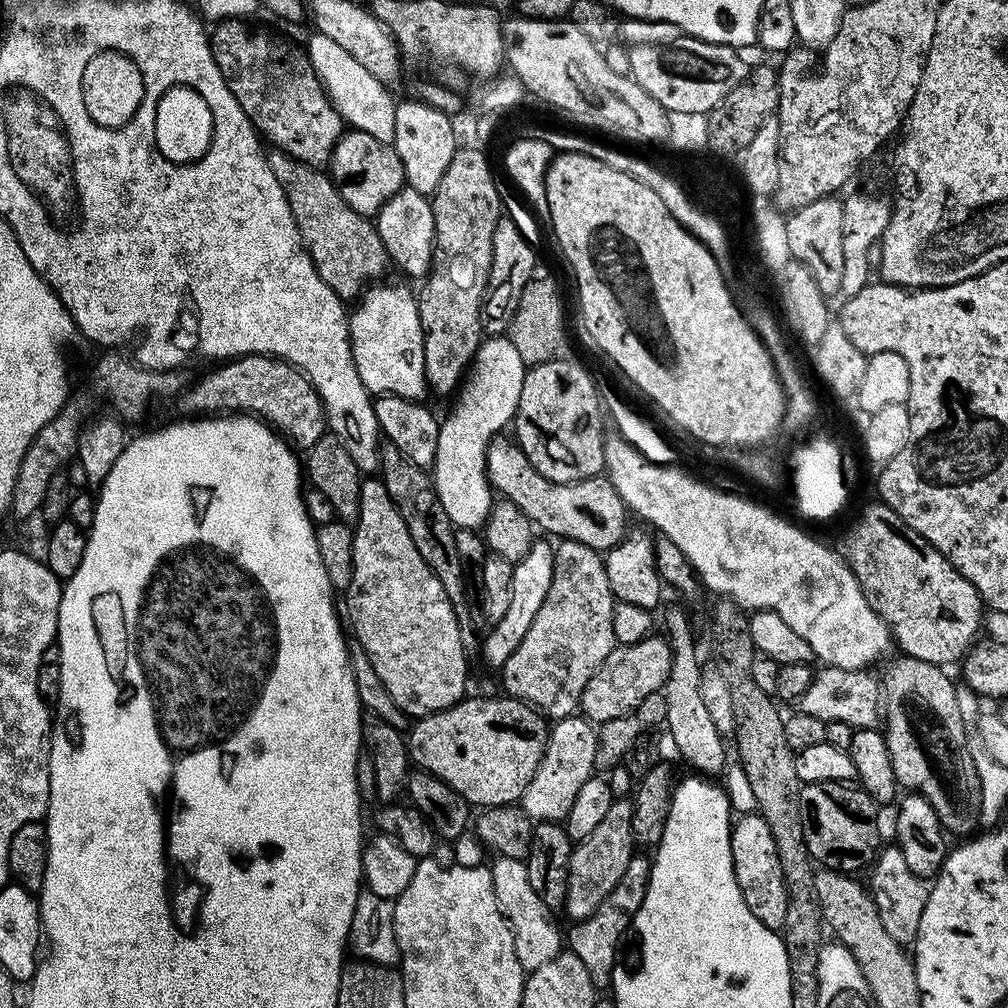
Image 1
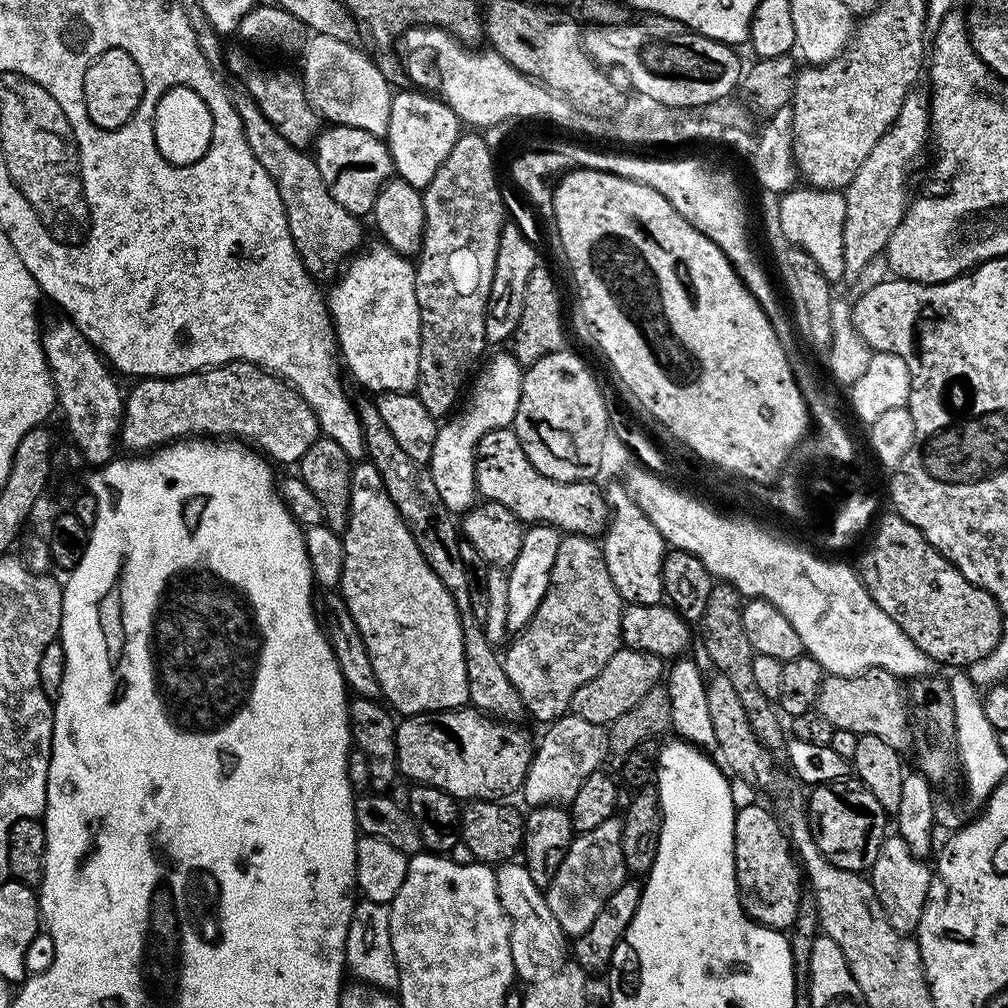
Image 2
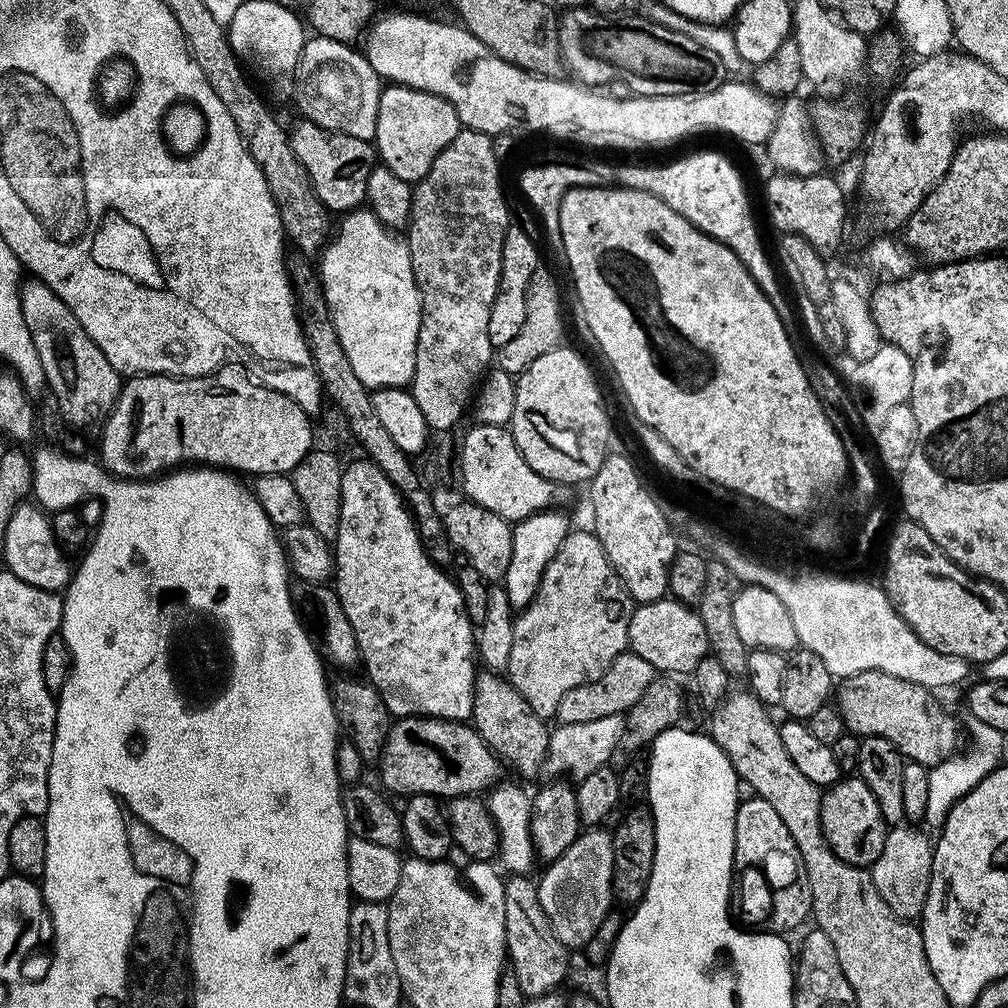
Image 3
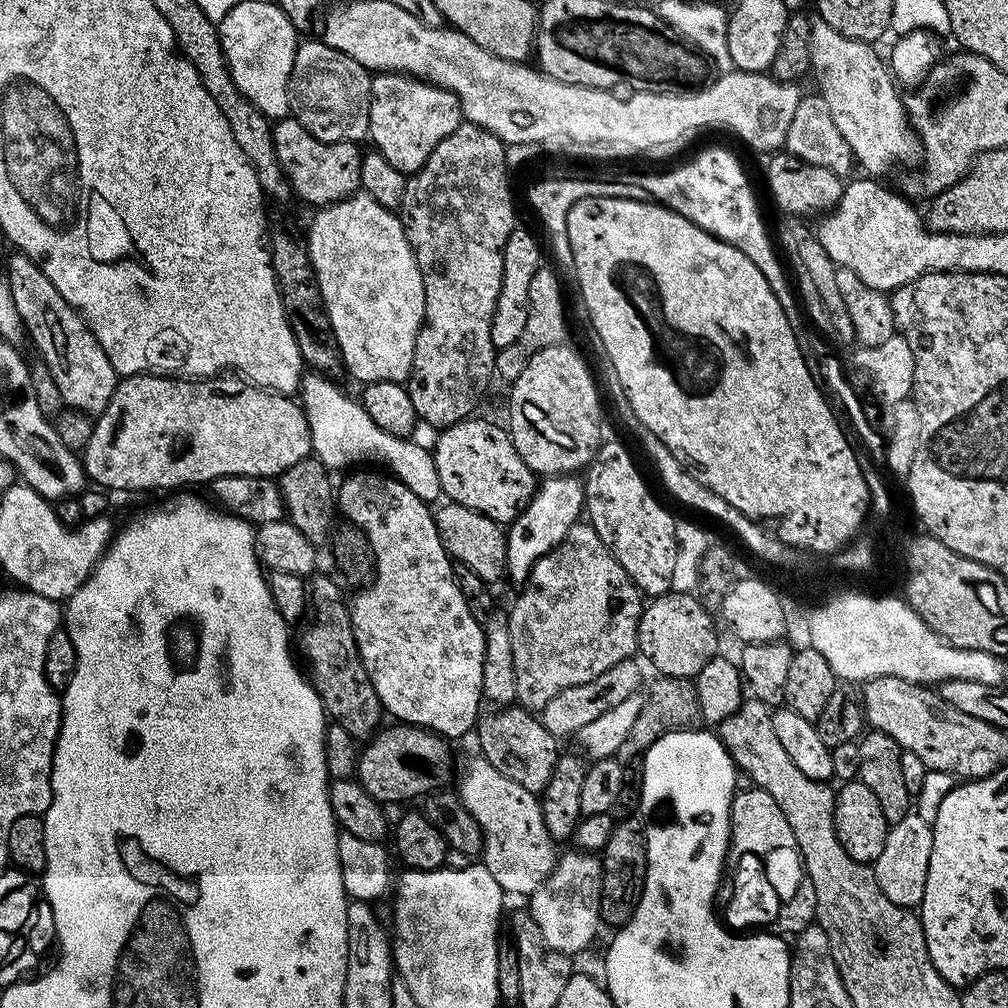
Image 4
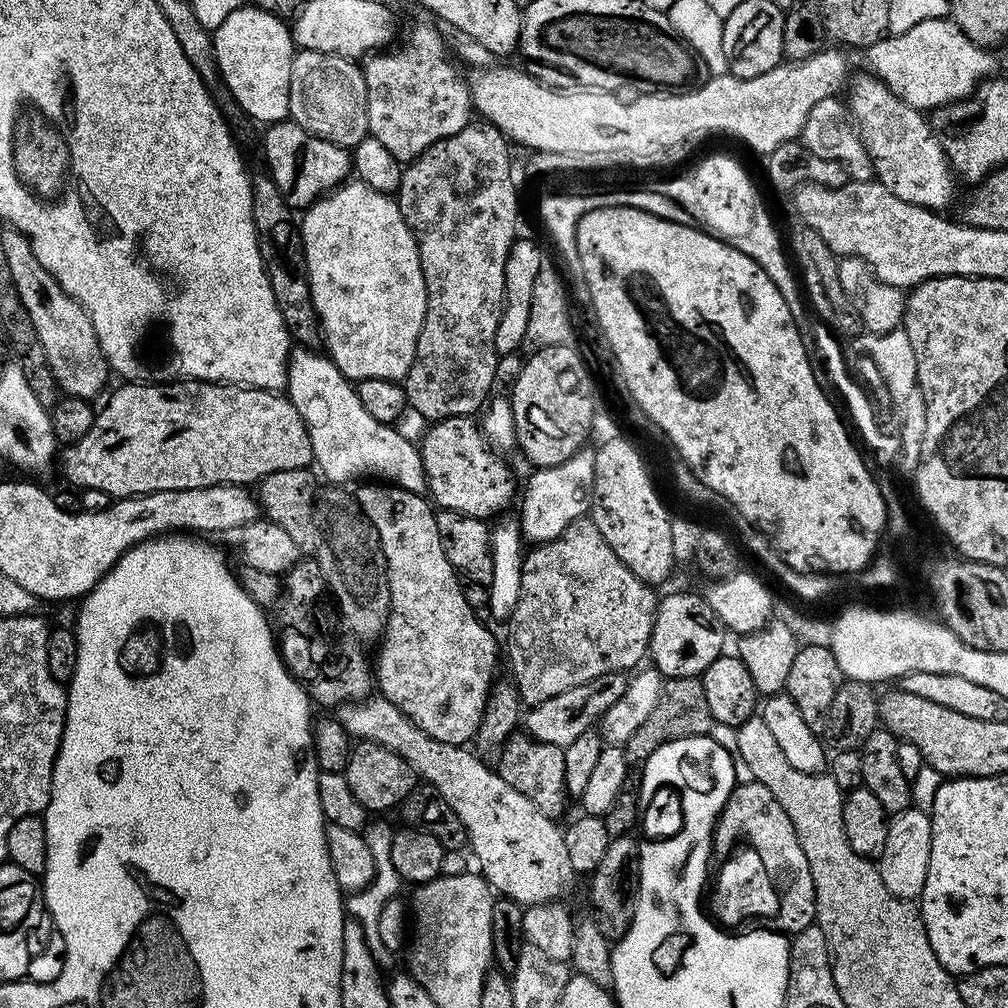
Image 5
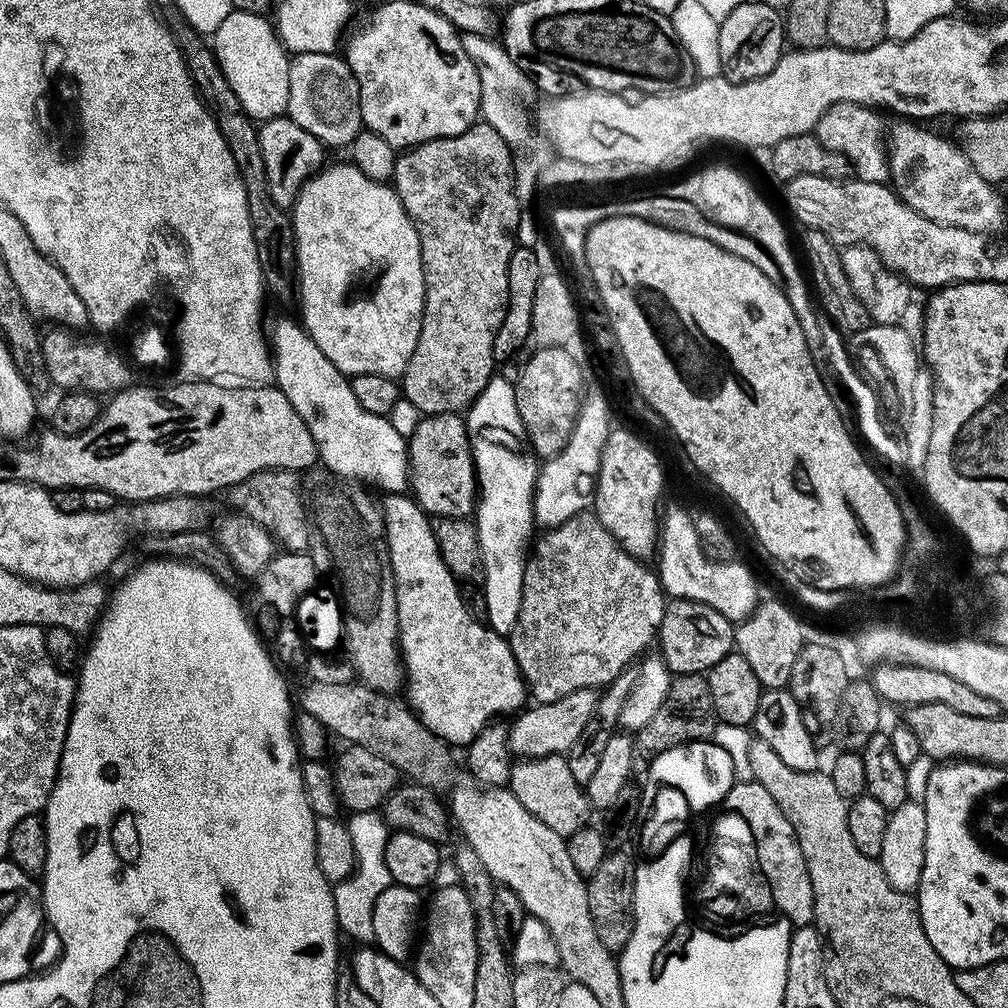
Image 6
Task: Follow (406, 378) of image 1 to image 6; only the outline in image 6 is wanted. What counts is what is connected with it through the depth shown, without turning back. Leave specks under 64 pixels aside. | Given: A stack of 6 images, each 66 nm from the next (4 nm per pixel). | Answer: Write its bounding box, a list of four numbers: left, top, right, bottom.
[290,162,424,378]

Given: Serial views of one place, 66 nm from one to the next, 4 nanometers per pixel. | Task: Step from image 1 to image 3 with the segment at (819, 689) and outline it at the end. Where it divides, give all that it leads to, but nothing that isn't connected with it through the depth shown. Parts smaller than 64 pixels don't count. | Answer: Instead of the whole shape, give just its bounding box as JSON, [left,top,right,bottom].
[834,672,961,769]

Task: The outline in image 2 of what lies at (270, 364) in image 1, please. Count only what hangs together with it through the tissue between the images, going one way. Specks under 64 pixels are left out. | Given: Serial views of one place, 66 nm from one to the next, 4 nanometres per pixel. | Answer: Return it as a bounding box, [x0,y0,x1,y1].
[119,360,322,465]

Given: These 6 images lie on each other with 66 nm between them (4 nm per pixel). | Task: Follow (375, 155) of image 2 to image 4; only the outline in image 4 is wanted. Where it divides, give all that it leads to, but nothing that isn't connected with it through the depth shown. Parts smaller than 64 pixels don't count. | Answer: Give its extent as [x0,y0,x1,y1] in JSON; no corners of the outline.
[272,118,364,206]

